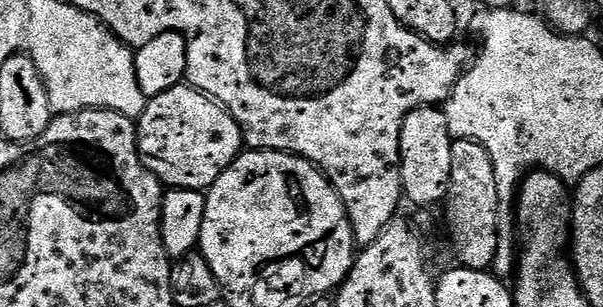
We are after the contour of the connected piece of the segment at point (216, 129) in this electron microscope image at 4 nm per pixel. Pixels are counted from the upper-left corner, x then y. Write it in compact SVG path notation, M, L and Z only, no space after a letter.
M181 83L170 91L162 91L162 95L151 98L145 104L144 114L138 118L136 127L136 148L140 150L145 167L165 186L206 191L236 162L245 143L240 124L233 119L229 109L225 109L213 97L208 97L201 89Z

